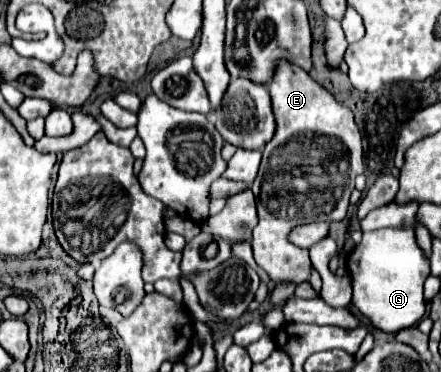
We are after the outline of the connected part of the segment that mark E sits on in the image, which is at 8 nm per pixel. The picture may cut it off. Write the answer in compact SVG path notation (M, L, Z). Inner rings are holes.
M277 61L269 93L277 117L277 131L263 149L259 175L251 185L259 211L251 245L257 265L267 271L273 281L303 283L309 279L311 271L309 251L291 245L287 233L305 223L345 219L355 177L363 173L361 133L353 121L351 109L337 103L307 71L289 65L289 61Z

